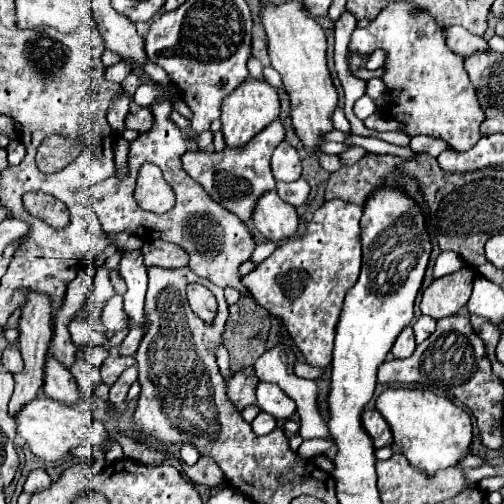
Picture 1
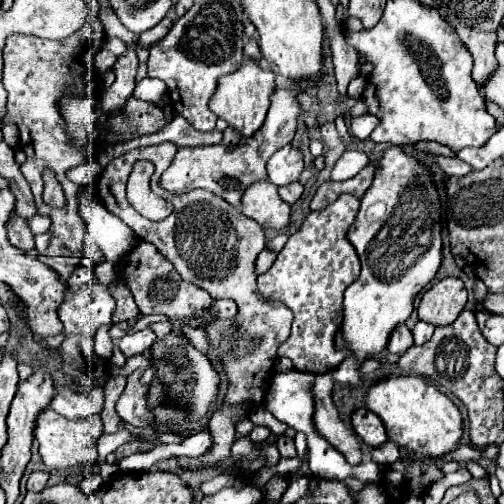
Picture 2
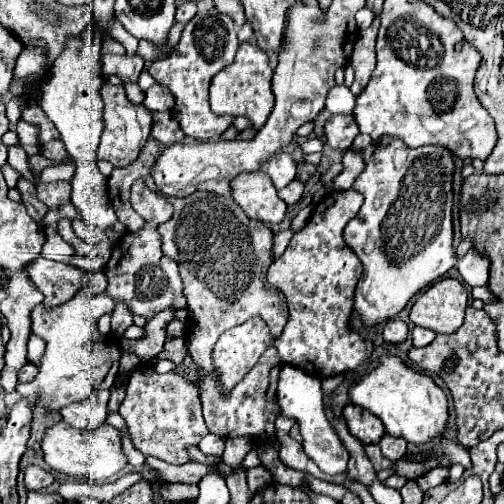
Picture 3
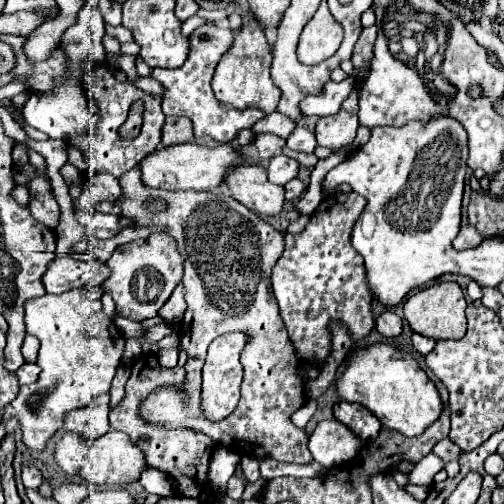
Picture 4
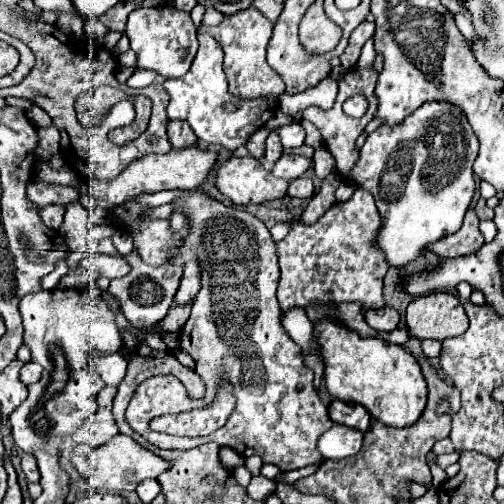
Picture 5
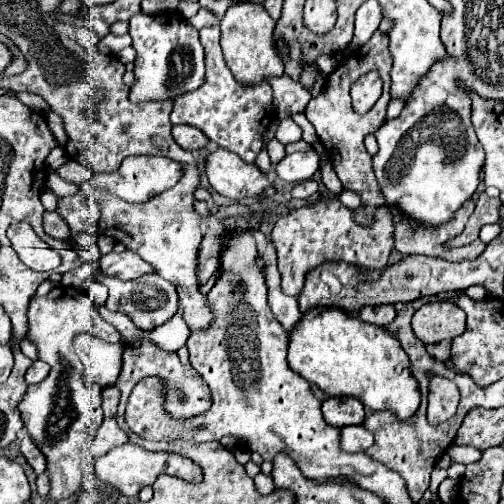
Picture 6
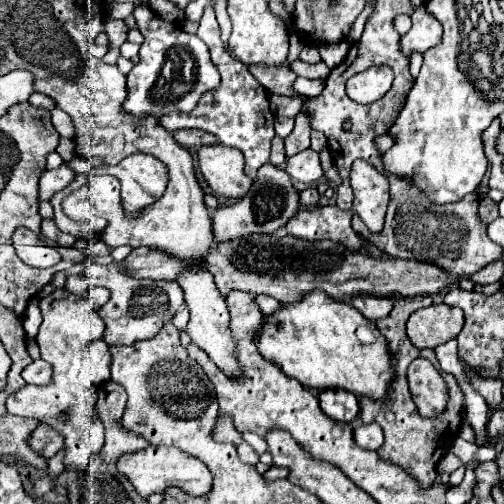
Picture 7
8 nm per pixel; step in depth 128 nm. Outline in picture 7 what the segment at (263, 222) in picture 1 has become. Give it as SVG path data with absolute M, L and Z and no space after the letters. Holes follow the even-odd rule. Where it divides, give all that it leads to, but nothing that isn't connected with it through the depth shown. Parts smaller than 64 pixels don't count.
M202 146L198 148L198 166L214 194L240 198L252 186L252 178L244 174L244 156L236 148Z

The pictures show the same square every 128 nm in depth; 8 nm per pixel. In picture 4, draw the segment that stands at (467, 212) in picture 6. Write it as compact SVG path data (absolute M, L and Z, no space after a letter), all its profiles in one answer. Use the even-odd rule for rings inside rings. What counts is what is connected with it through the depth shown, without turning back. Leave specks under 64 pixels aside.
M464 224L464 226L460 228L460 234L454 238L452 246L454 246L456 250L468 250L468 248L476 248L482 240L484 240L482 234L476 232L476 228L474 228L472 224Z

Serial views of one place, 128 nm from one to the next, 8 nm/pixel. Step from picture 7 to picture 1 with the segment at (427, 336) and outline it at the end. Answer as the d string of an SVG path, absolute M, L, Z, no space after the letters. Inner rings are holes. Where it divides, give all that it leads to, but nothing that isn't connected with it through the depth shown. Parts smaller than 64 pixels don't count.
M462 268L454 274L434 280L422 294L420 302L422 314L434 320L456 314L470 298L474 276L476 274L470 268Z

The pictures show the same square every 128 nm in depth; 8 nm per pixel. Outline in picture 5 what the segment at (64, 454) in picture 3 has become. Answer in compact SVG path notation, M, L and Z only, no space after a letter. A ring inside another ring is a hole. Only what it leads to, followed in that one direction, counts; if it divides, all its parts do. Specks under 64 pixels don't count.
M114 436L108 444L100 448L90 446L76 446L72 450L72 464L76 470L88 480L88 484L102 492L132 492L136 486L146 478L158 478L162 472L166 472L172 464L168 460L162 460L154 452L142 448L138 442L134 442L130 436Z

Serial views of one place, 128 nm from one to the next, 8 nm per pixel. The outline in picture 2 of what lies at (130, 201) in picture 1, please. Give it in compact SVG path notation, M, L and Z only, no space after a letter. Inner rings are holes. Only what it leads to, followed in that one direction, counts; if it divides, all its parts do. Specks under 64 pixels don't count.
M170 142L146 146L130 150L118 158L114 158L106 172L100 174L98 180L98 196L104 200L106 208L110 212L116 212L120 220L124 220L136 236L142 240L152 242L160 254L170 260L180 274L182 280L192 282L194 286L206 290L212 298L230 298L238 306L238 316L234 320L234 326L238 332L231 336L234 344L231 350L220 358L224 374L228 378L228 390L224 394L226 404L234 406L260 406L264 402L264 394L268 390L268 374L272 374L274 360L268 354L276 354L278 346L284 342L284 338L290 336L290 324L292 324L292 310L276 300L266 300L256 286L256 258L266 246L266 236L260 224L246 218L236 206L228 204L224 198L208 192L208 190L192 190L188 194L173 195L158 186L158 178L172 162L172 156L176 154L176 146ZM138 160L150 160L156 170L152 174L152 190L157 195L174 204L174 212L170 218L162 222L152 222L144 216L138 216L132 206L126 200L126 180L132 172L132 166Z

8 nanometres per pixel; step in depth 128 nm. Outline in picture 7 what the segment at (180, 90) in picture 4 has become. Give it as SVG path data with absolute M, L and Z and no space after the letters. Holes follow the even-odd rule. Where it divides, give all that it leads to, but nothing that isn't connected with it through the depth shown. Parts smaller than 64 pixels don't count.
M212 6L204 8L198 36L210 48L212 62L216 64L216 68L222 76L220 88L216 88L216 92L206 92L202 96L200 104L194 108L194 112L188 112L188 114L172 112L168 116L162 116L158 122L168 132L176 132L182 128L198 128L198 130L214 134L220 140L220 144L238 148L244 154L244 158L246 158L244 172L248 176L254 176L256 170L260 166L264 166L270 158L270 146L272 146L272 138L274 138L274 114L270 110L270 96L266 96L264 86L248 72L248 68L224 50L224 44L220 40L220 28L218 28Z

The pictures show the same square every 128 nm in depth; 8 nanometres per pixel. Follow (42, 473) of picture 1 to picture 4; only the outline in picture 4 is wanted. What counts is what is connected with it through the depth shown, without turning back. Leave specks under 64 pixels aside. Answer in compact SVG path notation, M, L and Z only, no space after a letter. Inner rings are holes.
M24 466L22 468L22 482L26 488L38 488L42 484L42 472L36 466Z

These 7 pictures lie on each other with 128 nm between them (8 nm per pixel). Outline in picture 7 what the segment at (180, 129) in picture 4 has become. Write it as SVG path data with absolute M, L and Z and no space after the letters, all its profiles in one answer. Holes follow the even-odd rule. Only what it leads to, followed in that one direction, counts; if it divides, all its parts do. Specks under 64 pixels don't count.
M176 130L176 132L172 132L172 136L180 146L184 146L188 150L194 150L204 144L218 144L216 136L210 132L204 132L204 130Z

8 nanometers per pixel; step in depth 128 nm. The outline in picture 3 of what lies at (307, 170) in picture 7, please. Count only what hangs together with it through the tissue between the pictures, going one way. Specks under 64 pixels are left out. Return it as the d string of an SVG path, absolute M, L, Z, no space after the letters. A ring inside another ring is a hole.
M280 152L270 158L268 162L268 176L272 178L274 186L280 190L296 178L296 162L290 154Z

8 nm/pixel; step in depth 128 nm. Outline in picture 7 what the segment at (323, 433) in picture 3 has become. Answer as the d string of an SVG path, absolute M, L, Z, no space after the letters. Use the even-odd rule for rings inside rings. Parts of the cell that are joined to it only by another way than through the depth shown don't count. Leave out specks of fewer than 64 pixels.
M362 424L354 428L354 440L360 448L378 450L384 444L384 434L378 424Z

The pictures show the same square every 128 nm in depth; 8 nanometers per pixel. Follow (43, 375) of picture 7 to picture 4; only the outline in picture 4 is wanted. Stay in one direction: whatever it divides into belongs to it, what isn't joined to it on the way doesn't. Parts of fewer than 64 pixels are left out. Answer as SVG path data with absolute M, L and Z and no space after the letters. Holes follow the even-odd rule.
M22 364L16 370L16 376L18 376L20 384L32 384L32 382L36 382L38 374L40 374L40 368L36 364Z

